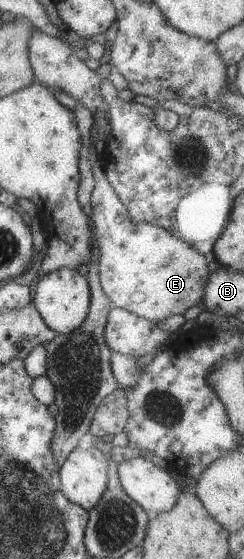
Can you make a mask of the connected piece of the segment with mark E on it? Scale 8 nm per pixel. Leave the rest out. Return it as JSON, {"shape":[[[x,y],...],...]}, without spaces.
{"shape":[[[98,157],[90,164],[95,182],[91,220],[99,245],[99,280],[105,296],[115,307],[156,324],[201,305],[210,259],[162,228],[149,223],[133,224],[105,176],[102,160]]]}

